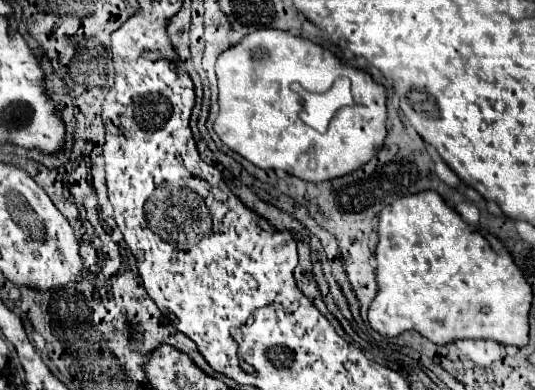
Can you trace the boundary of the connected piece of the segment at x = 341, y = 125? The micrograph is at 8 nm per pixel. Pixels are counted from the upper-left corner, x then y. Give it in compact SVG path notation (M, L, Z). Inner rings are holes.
M261 29L221 53L215 71L219 79L219 115L213 129L231 151L243 155L255 167L283 169L303 181L321 183L363 167L387 137L383 85L375 83L369 73L341 63L329 49L309 39L279 29ZM339 77L351 79L355 105L337 111L329 129L319 133L299 119L303 105L301 97L291 91L291 83L297 81L307 91L327 91Z

